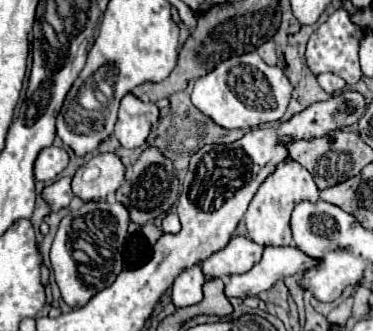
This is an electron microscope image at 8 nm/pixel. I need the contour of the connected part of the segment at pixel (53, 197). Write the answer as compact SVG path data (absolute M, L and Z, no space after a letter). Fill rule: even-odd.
M64 176L64 178L58 178L56 182L44 186L42 198L48 202L50 210L64 210L66 206L70 206L70 200L74 198L74 194L70 190L70 180L72 180L72 176Z

